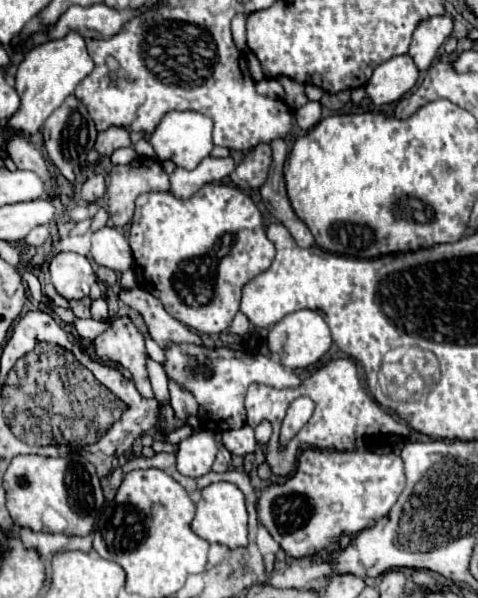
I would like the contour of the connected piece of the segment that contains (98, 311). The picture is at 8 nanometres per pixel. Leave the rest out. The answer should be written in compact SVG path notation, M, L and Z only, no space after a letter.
M104 297L93 300L93 304L91 304L91 318L93 320L107 320L109 318L107 303Z

